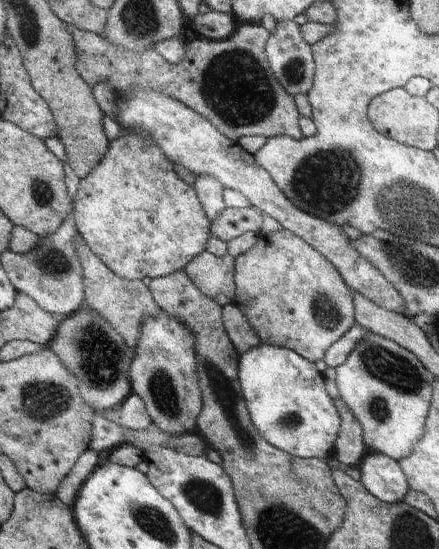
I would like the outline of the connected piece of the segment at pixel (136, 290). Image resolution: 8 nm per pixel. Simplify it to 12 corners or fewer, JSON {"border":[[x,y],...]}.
{"border":[[74,240],[84,305],[137,348],[145,317],[160,306],[142,281],[128,281]]}

